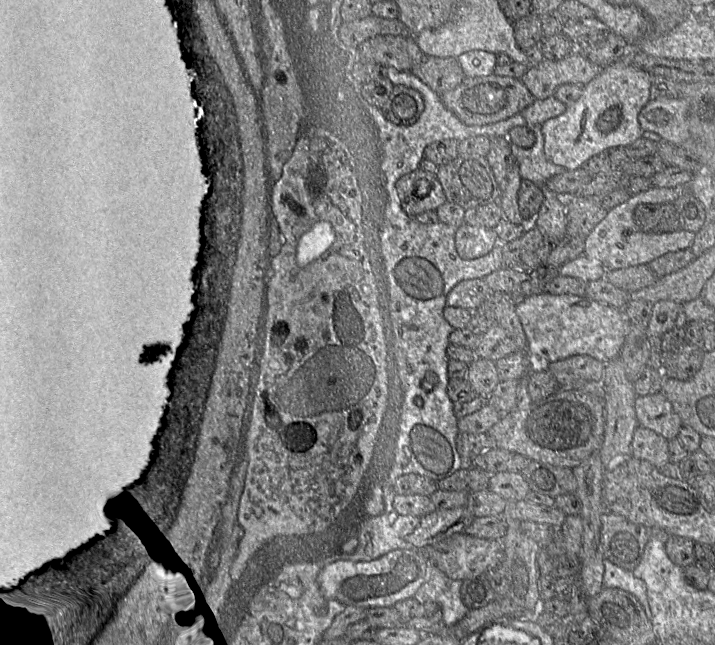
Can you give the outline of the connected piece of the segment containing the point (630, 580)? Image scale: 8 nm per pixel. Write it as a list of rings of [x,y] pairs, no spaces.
[[[606,558],[603,563],[605,568],[603,587],[620,588],[634,595],[643,606],[647,619],[651,622],[652,614],[646,595],[645,582],[635,577],[631,571],[618,567]]]

